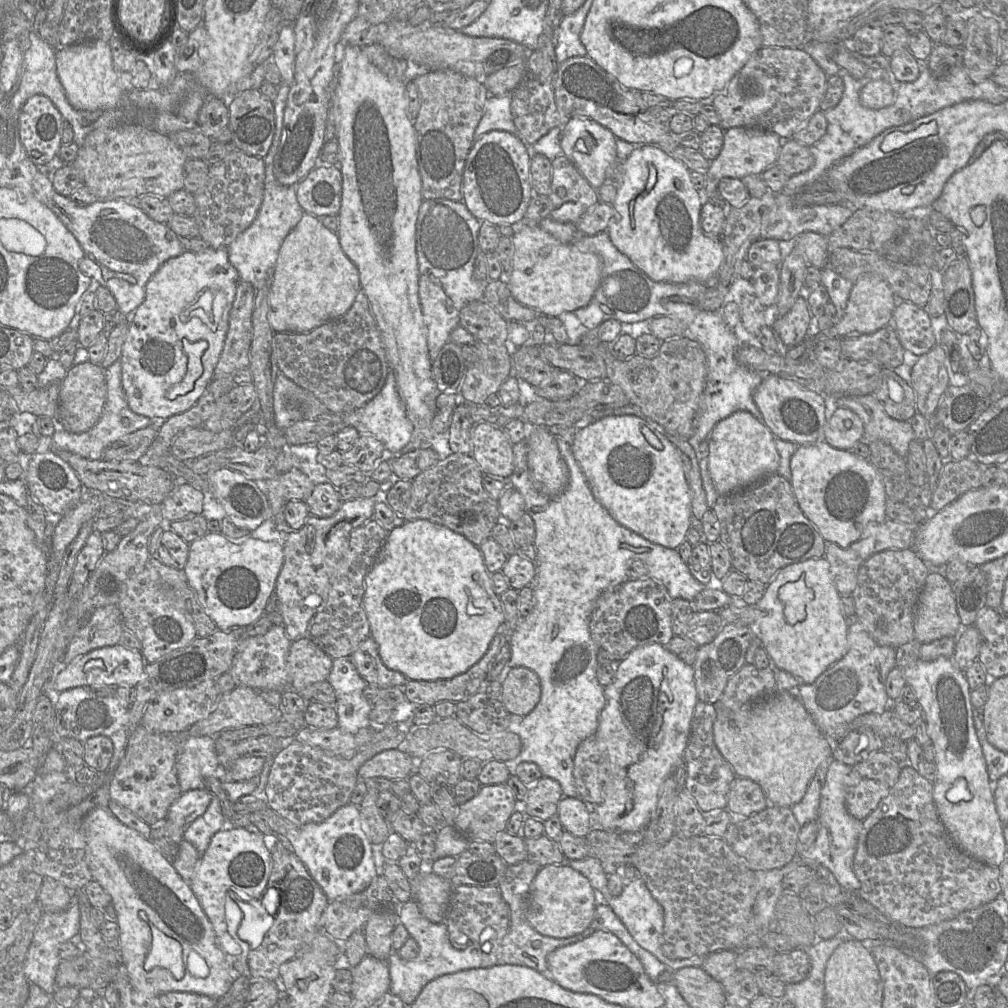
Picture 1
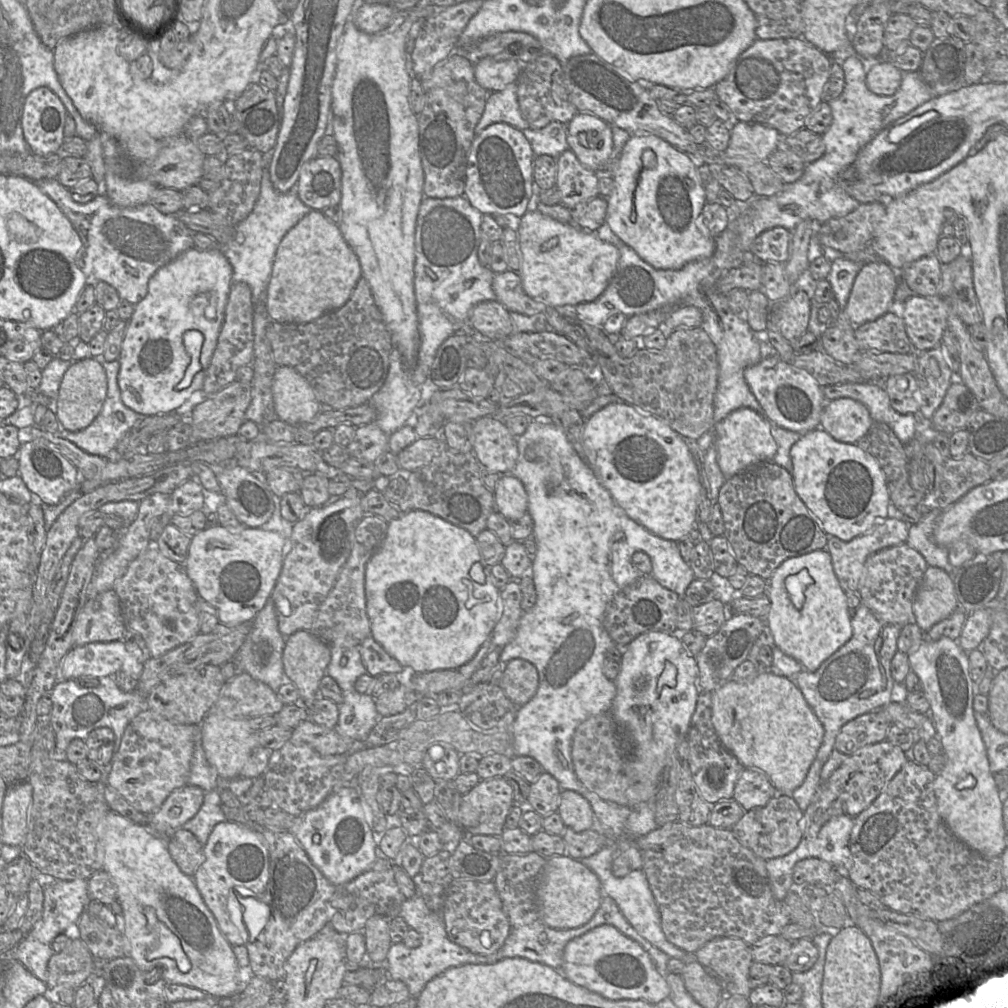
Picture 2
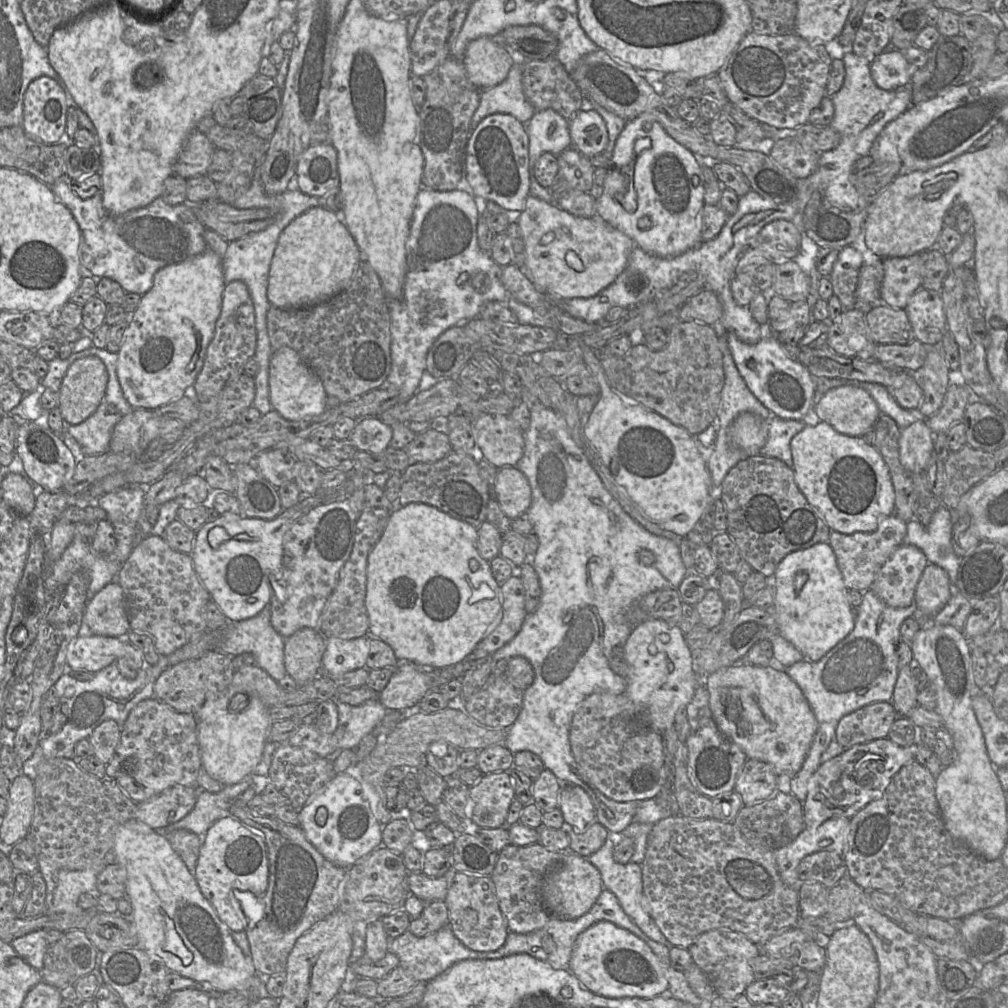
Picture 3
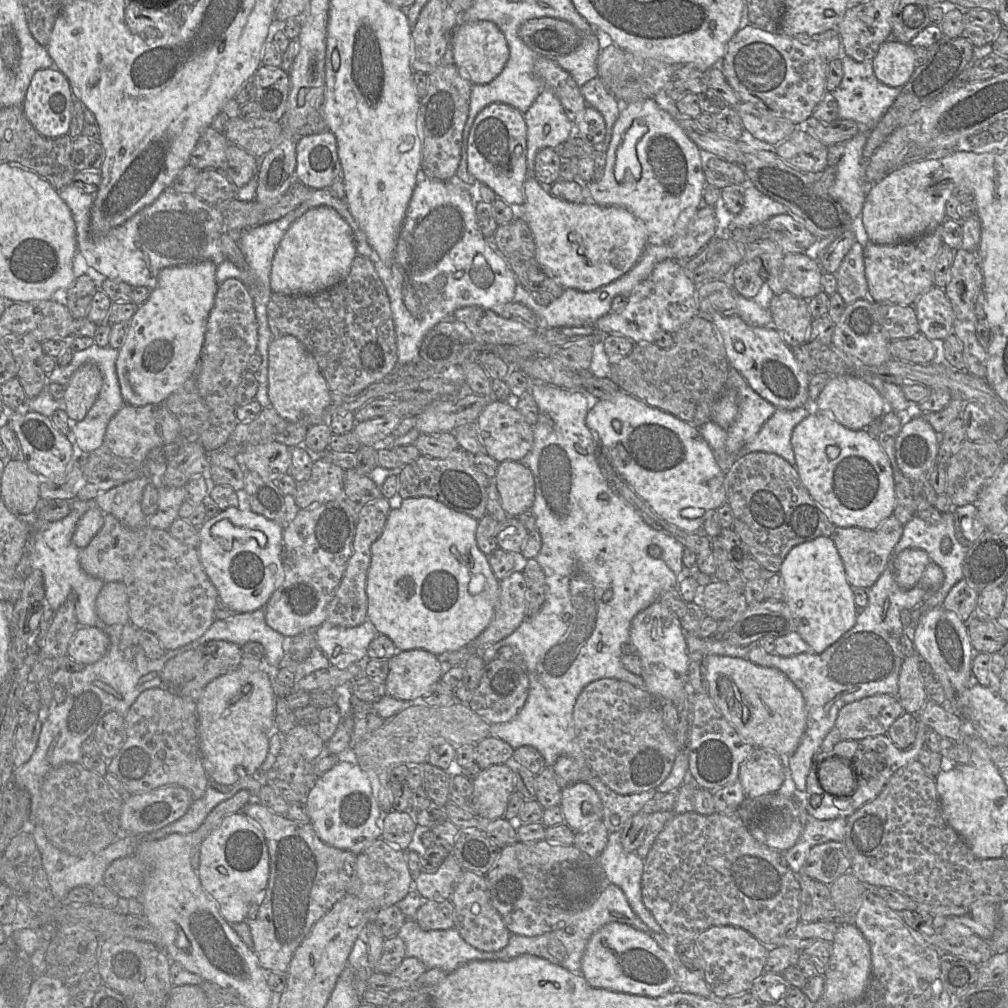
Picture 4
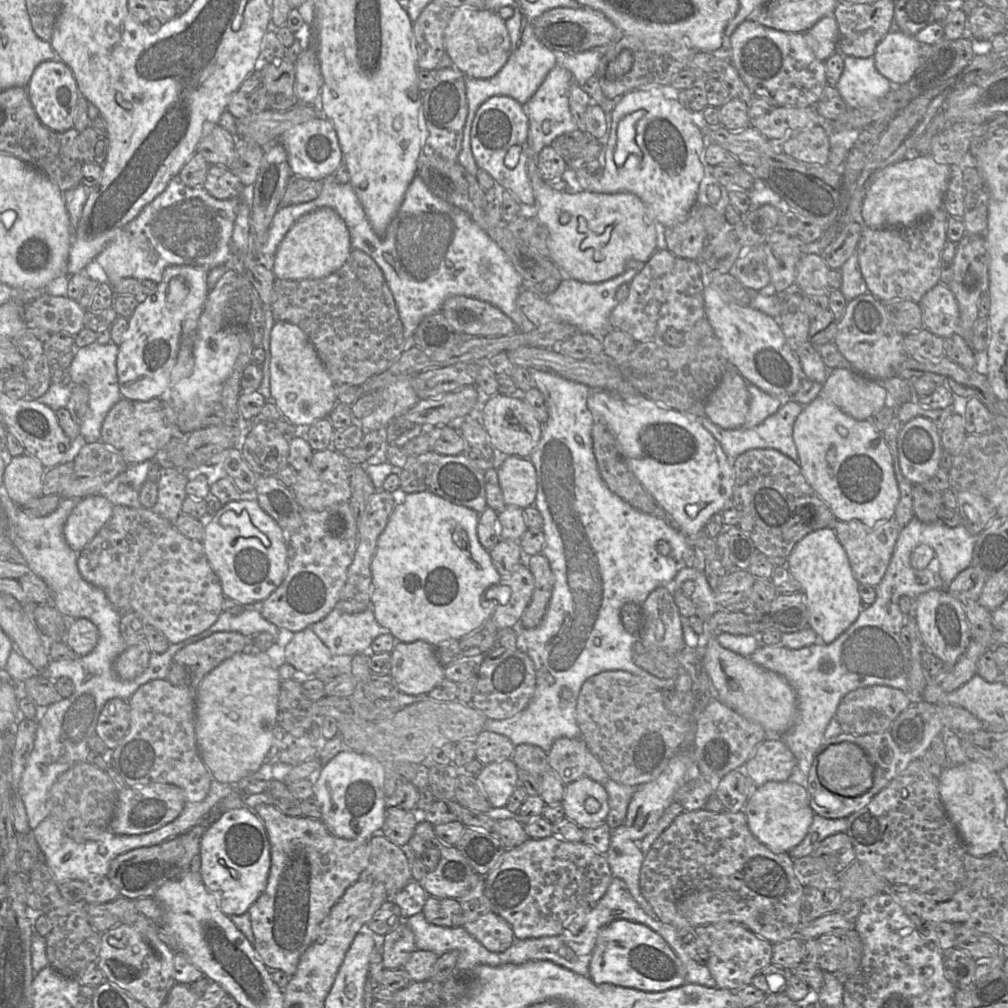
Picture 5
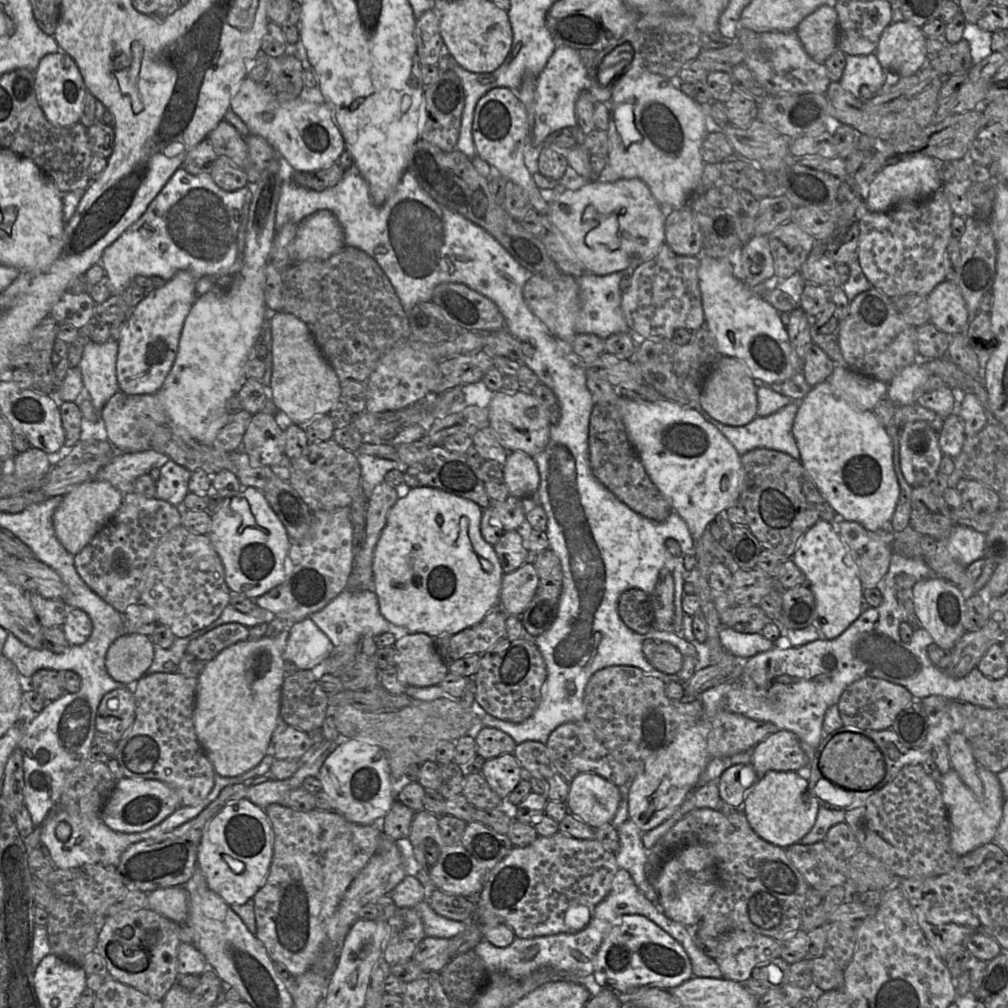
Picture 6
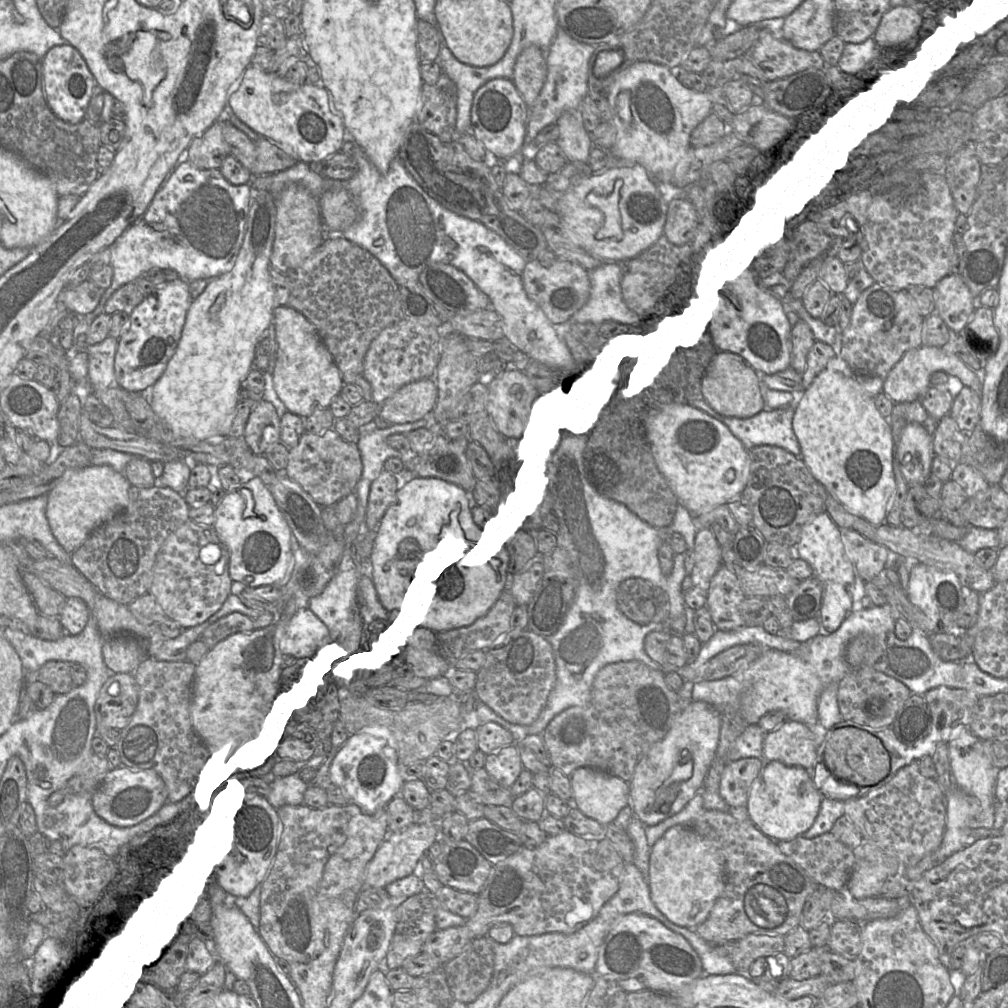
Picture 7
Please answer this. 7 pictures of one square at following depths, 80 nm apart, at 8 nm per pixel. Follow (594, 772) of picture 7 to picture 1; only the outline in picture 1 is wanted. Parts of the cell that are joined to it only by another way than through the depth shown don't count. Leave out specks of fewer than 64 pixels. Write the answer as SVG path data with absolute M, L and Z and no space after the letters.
M563 796L557 815L564 830L574 836L585 837L591 830L591 807L582 799Z

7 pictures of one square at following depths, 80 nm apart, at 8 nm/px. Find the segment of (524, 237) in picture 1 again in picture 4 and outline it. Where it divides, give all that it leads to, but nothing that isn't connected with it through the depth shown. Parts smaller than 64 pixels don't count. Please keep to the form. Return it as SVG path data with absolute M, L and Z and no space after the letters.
M527 177L524 184L525 202L518 208L518 216L527 223L533 234L535 259L548 276L563 288L590 292L615 281L638 262L650 238L644 223L632 212L622 207L599 206L591 201L567 202L553 196L547 186L550 185L542 185L536 177Z

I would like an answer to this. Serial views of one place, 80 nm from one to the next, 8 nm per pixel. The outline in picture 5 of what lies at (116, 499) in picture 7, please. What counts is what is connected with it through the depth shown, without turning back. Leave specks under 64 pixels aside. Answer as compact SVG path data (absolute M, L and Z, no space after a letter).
M100 494L80 499L67 518L64 536L76 552L82 550L110 519L114 504Z

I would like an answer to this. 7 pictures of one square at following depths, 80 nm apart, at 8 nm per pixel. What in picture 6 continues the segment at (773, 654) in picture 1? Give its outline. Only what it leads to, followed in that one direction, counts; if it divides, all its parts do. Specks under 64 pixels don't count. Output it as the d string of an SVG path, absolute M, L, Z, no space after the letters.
M818 520L802 536L793 556L795 565L805 574L807 584L814 593L818 621L821 623L818 632L824 633L827 640L841 635L862 613L863 586L859 579L857 569L851 564L849 554L842 543L836 526L825 520Z

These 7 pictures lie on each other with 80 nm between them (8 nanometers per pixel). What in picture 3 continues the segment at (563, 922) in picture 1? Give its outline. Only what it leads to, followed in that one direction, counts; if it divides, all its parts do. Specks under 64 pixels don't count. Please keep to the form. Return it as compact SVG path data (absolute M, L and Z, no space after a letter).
M566 852L546 873L542 884L542 896L544 905L552 917L571 920L588 912L603 889L600 872L588 858Z

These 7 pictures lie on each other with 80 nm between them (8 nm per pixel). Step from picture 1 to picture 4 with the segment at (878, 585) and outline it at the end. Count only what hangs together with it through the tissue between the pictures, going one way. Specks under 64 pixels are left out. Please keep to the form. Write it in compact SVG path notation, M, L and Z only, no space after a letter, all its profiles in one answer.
M916 548L904 549L891 561L896 583L903 589L915 587L930 562L926 551Z

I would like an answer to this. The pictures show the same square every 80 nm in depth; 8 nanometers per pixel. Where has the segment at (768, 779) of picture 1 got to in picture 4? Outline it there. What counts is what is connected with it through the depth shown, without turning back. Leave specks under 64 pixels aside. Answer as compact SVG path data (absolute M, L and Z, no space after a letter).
M709 655L705 659L708 695L724 718L738 734L754 747L774 750L781 757L789 757L799 745L807 724L807 709L801 691L780 670L754 664L749 659Z

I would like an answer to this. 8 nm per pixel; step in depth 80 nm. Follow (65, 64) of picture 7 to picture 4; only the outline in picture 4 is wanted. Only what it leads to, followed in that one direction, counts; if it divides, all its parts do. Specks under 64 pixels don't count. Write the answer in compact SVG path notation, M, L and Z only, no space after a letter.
M58 69L42 70L34 74L22 107L38 133L46 138L56 139L69 134L74 100L70 83L62 72Z

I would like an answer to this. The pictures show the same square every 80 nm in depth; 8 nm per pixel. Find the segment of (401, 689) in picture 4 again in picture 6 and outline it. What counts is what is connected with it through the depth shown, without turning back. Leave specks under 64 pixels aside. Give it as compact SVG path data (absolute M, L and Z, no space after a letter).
M406 632L395 640L394 665L398 680L406 686L429 687L438 685L448 673L445 662L426 633Z

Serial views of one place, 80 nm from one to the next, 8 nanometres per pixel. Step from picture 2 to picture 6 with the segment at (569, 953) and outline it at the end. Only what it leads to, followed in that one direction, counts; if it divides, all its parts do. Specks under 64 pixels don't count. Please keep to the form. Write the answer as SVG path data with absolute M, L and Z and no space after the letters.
M624 915L612 926L595 959L593 981L600 988L627 993L640 987L672 989L693 977L684 947L662 928L642 915Z

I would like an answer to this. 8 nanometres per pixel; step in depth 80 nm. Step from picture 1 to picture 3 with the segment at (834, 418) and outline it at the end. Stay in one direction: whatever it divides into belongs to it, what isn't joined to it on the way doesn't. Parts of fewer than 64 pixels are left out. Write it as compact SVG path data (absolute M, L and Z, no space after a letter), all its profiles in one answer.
M845 384L828 390L814 404L813 409L820 421L851 437L862 436L875 425L881 415L871 395L854 384Z

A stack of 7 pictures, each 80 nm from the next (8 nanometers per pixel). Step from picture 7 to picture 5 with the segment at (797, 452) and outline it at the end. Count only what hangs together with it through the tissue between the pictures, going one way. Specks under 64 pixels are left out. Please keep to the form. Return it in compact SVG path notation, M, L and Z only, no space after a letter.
M784 400L779 409L753 428L723 429L714 424L707 416L699 420L706 430L719 442L722 450L730 460L735 460L742 453L751 449L775 449L798 463L798 453L793 441L793 426L803 409L802 404L794 400Z

